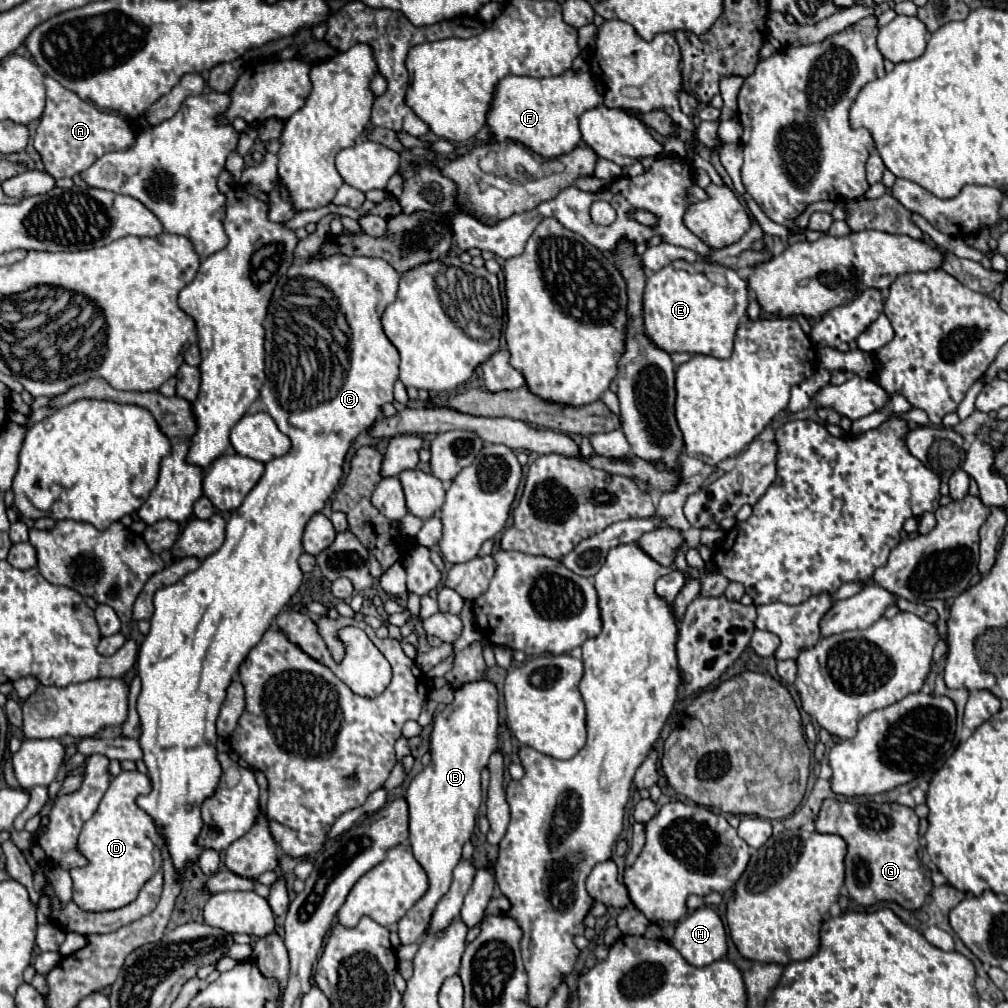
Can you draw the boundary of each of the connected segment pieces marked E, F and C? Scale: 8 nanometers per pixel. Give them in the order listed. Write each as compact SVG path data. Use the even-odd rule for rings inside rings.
M676 261L652 273L646 281L644 311L642 311L644 331L648 339L666 353L690 353L690 355L710 355L718 359L728 359L728 355L732 355L736 327L740 319L746 315L746 307L748 307L748 285L744 279L736 275L736 271L726 267L704 265L700 261L696 261L694 265ZM722 279L728 283L726 289L718 285L718 281Z
M566 71L558 77L504 77L492 95L486 123L496 141L516 139L544 159L556 159L572 151L580 141L578 117L582 111L602 105L602 95L594 87L592 73Z
M332 255L328 259L322 259L322 261L310 261L310 263L304 263L304 265L292 265L288 269L288 273L280 279L278 283L278 289L276 289L276 297L272 299L270 303L270 309L268 309L268 317L264 321L264 327L266 327L266 381L260 389L260 397L262 397L262 405L264 409L272 415L272 419L276 421L278 429L290 437L292 441L292 451L284 457L276 457L272 461L266 463L266 471L264 475L260 477L260 481L254 485L254 489L246 495L246 499L242 501L240 509L236 509L230 517L230 521L226 523L226 539L222 543L222 547L208 555L200 567L192 573L188 573L184 579L180 579L178 583L170 585L170 587L162 587L160 591L156 591L154 595L154 615L150 619L150 633L146 635L146 639L142 641L140 645L140 651L138 651L138 675L142 679L142 689L140 689L140 695L138 695L138 701L136 701L136 711L140 715L140 737L138 737L138 743L140 743L140 749L144 753L142 761L146 763L148 767L148 777L152 781L152 791L144 797L138 797L136 799L136 805L148 813L154 821L154 825L158 827L158 833L160 837L164 839L164 851L170 855L172 859L172 865L176 869L176 873L184 873L188 869L190 863L198 861L200 853L204 851L204 847L198 843L198 837L200 837L200 831L202 831L202 815L200 815L200 807L202 803L212 797L218 789L218 783L220 783L220 775L222 775L222 767L220 767L220 761L218 761L218 749L216 749L216 739L218 739L218 733L216 733L216 717L218 717L218 711L226 699L226 689L228 685L232 683L234 675L238 673L242 661L246 659L248 651L262 639L262 635L270 629L274 617L288 605L290 597L298 591L300 583L302 583L302 569L298 567L298 557L302 553L302 531L306 527L306 523L310 521L310 517L314 513L318 513L326 501L330 499L330 495L334 493L336 485L340 483L340 477L342 477L342 463L344 463L344 457L352 445L352 441L362 433L366 431L380 415L380 407L388 401L392 401L392 387L394 387L394 381L398 379L398 363L400 363L400 355L398 355L398 349L390 343L390 339L386 337L386 333L382 331L382 325L380 325L380 317L384 313L384 309L396 299L396 289L398 289L398 277L396 271L392 271L392 267L388 267L388 263L384 263L382 259L372 259L372 257L346 257L346 255ZM292 277L310 277L310 283L308 287L304 287L304 291L308 291L308 295L312 297L318 297L322 301L320 307L314 307L312 309L312 327L304 325L300 327L300 341L302 343L288 343L290 341L290 305L286 301L286 295L290 295L290 283L288 279ZM312 351L312 359L308 359L306 355Z

